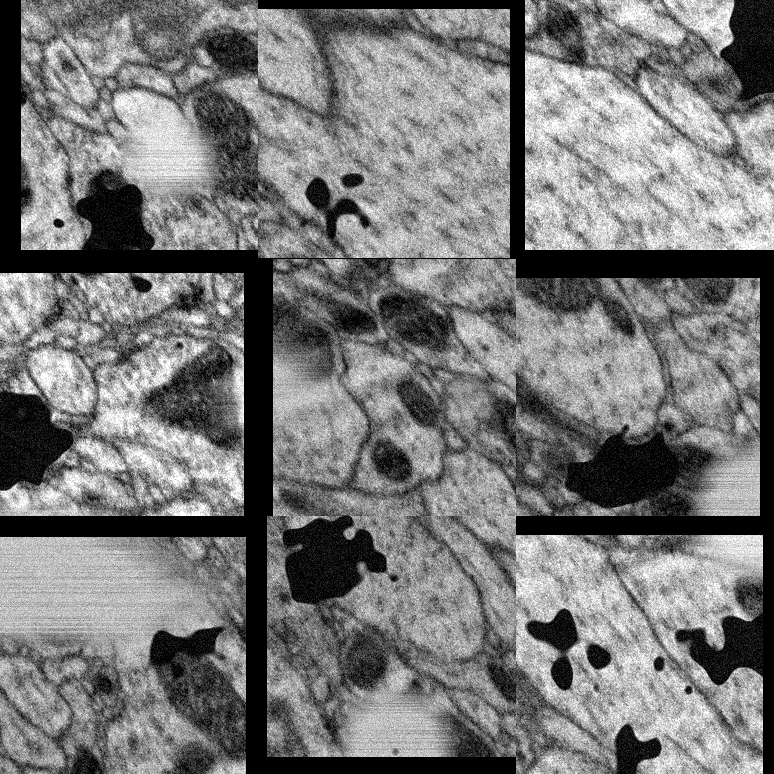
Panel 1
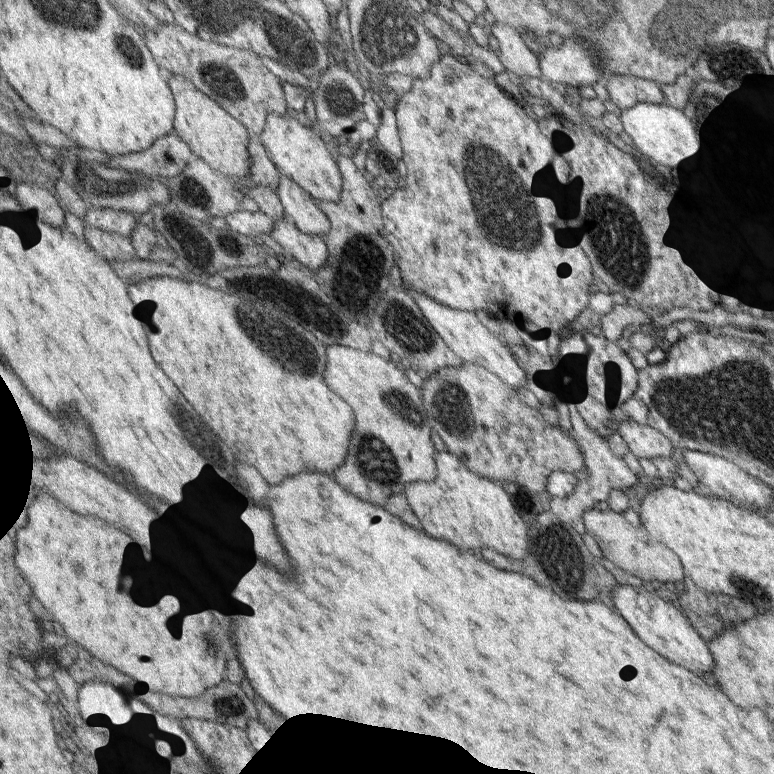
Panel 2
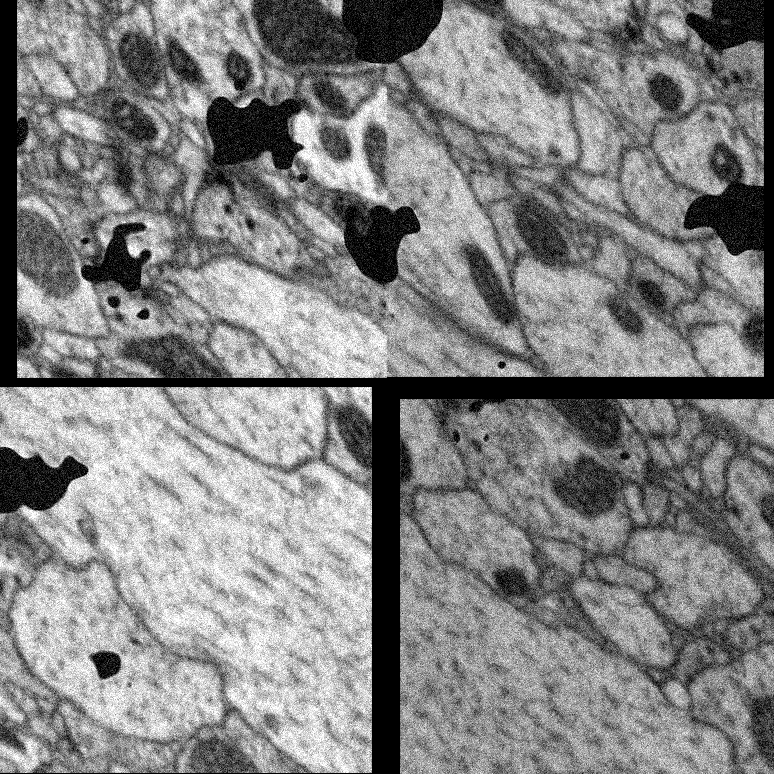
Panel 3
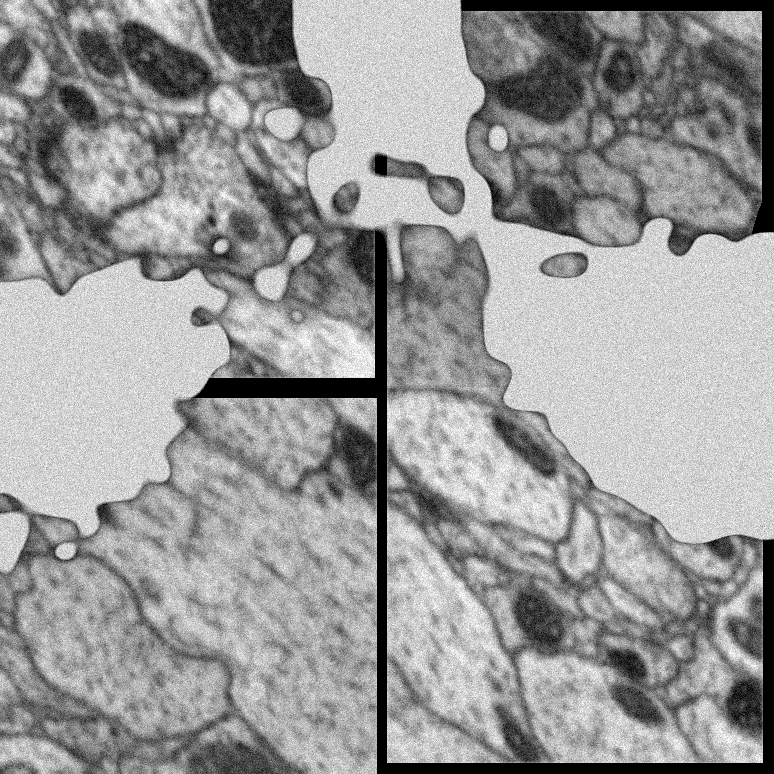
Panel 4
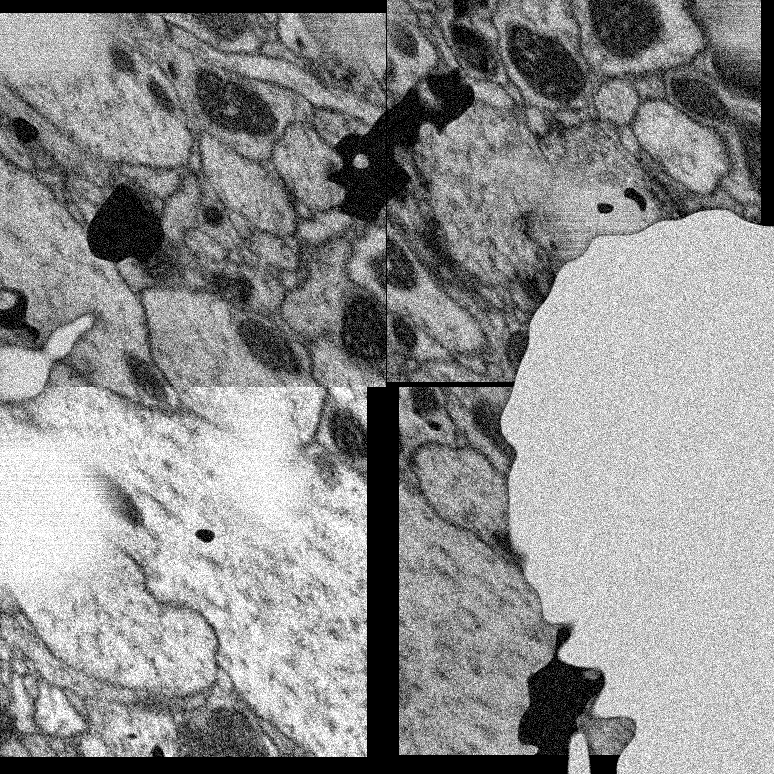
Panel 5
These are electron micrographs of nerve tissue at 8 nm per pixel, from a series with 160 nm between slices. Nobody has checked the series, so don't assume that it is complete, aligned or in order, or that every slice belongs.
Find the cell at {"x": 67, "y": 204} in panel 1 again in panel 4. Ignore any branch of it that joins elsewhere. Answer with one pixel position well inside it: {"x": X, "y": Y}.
{"x": 105, "y": 170}

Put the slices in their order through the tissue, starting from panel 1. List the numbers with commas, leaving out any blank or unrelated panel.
1, 2, 5, 4, 3

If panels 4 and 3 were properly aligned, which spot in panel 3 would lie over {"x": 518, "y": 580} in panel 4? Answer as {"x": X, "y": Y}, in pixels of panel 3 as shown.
{"x": 519, "y": 194}

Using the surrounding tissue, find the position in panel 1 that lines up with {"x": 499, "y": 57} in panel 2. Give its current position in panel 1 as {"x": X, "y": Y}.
{"x": 228, "y": 593}

